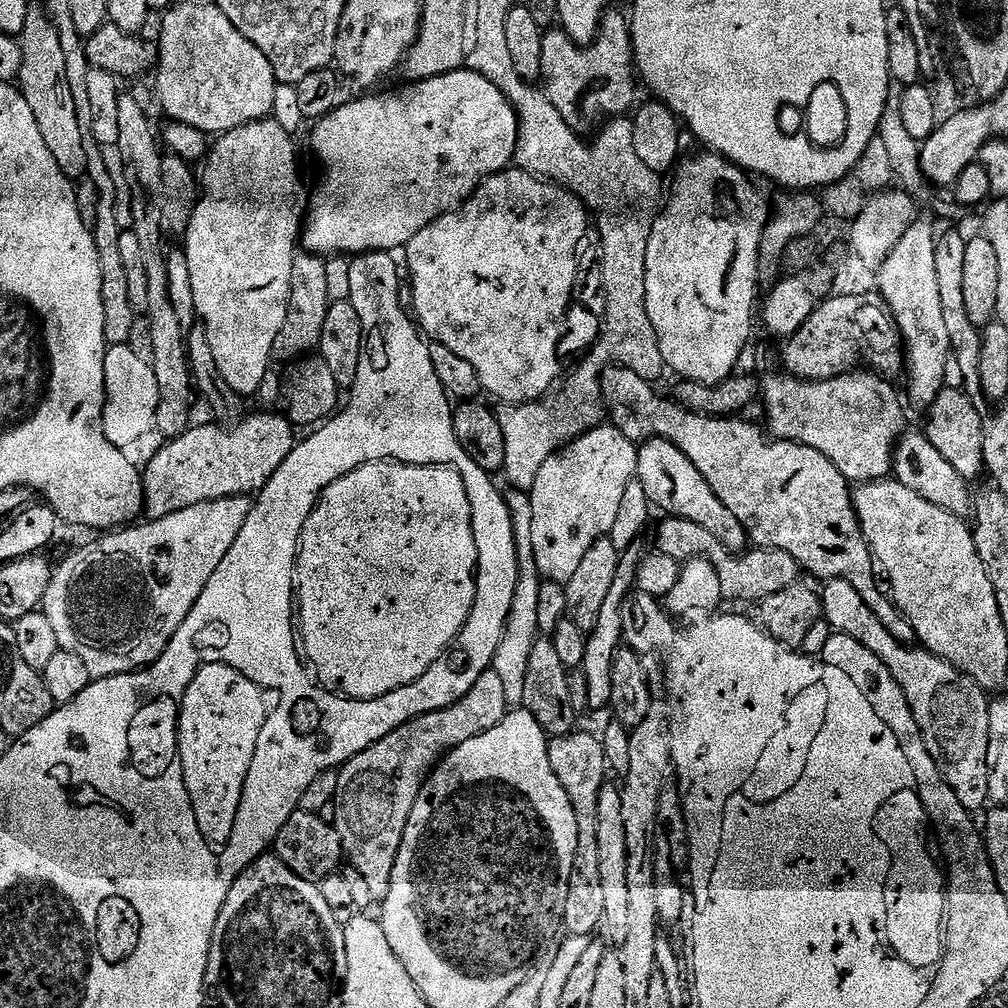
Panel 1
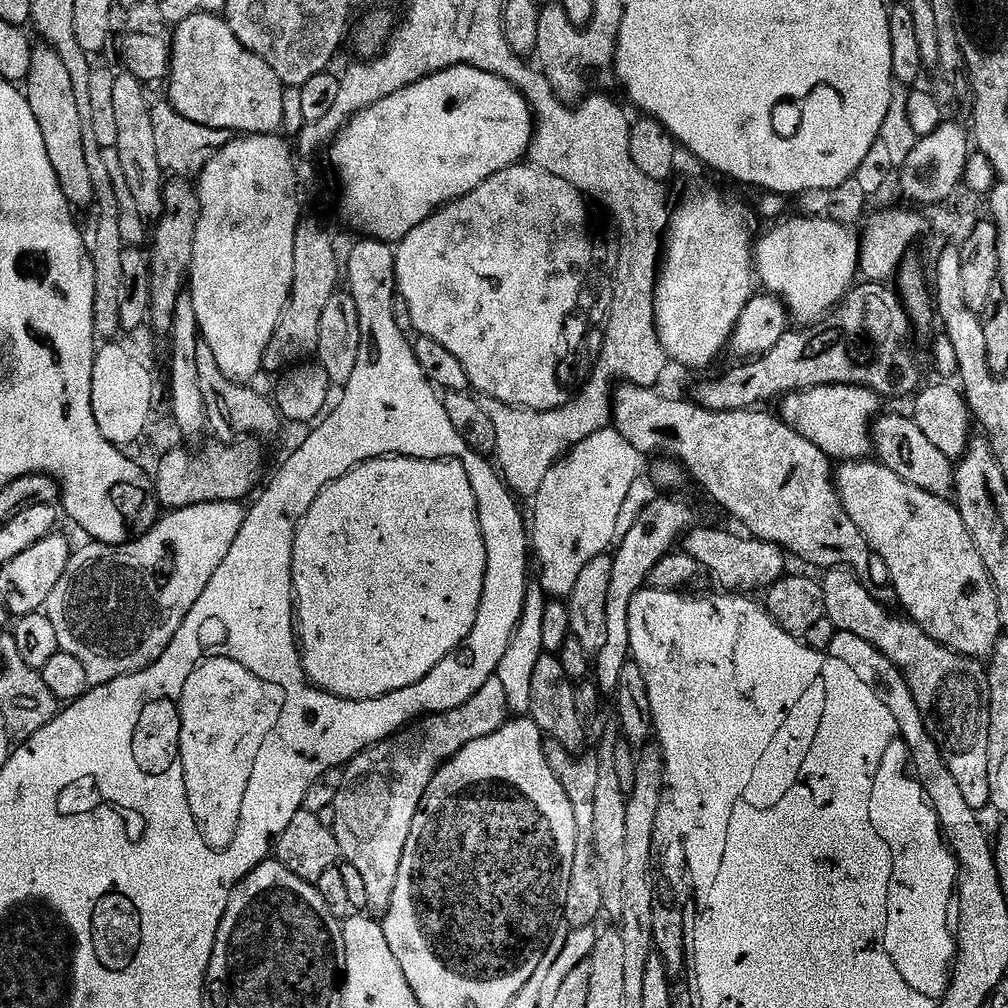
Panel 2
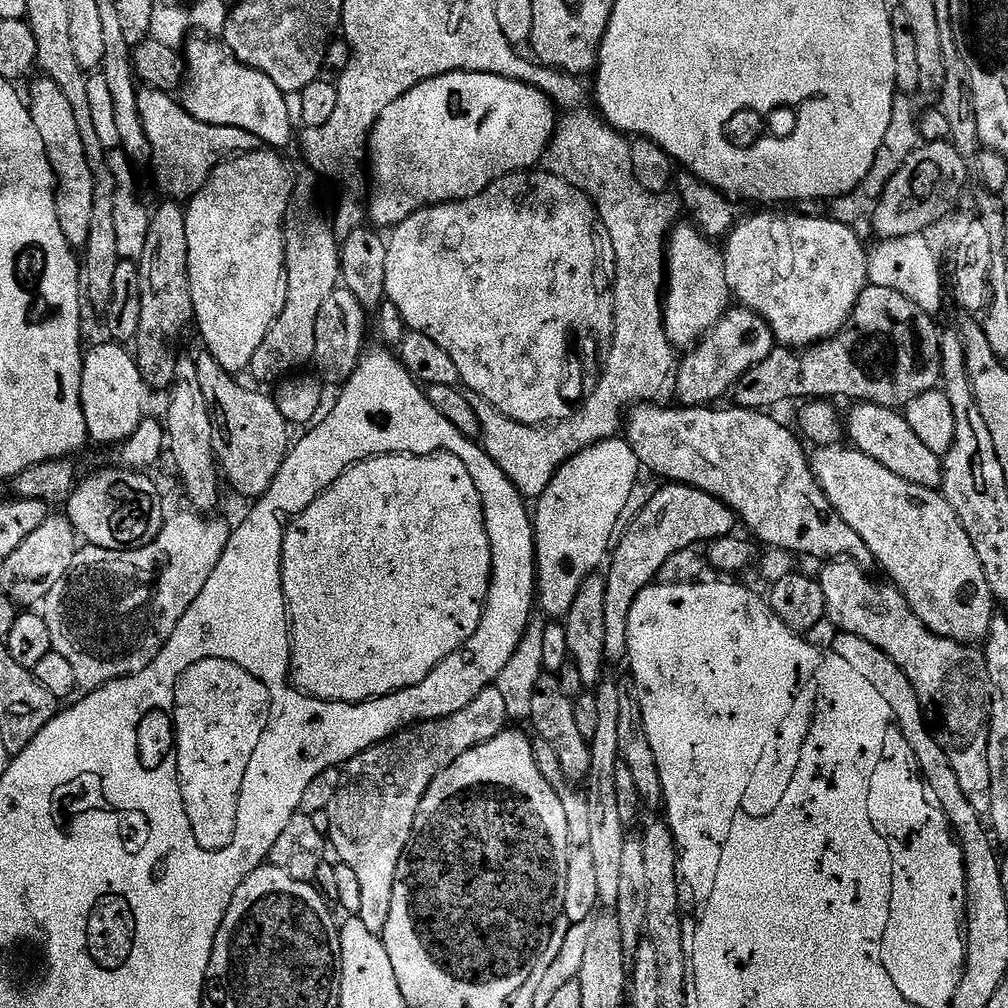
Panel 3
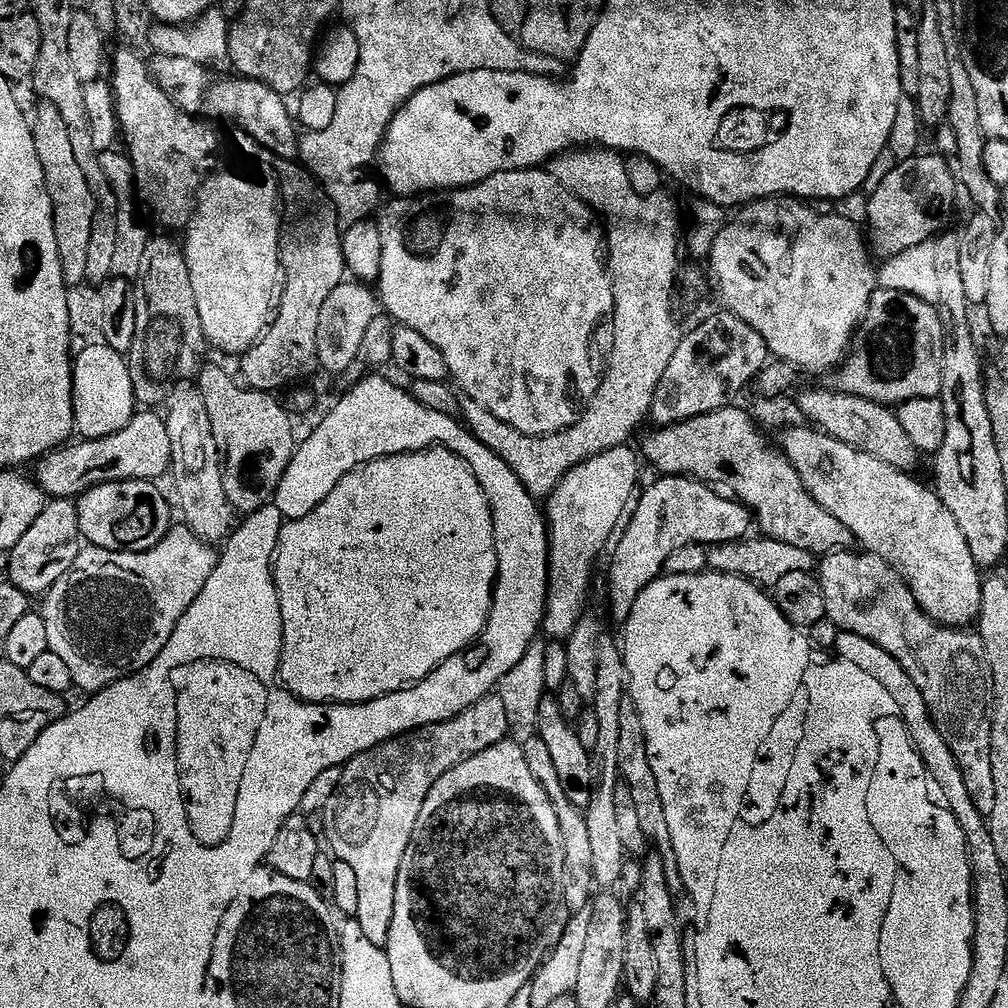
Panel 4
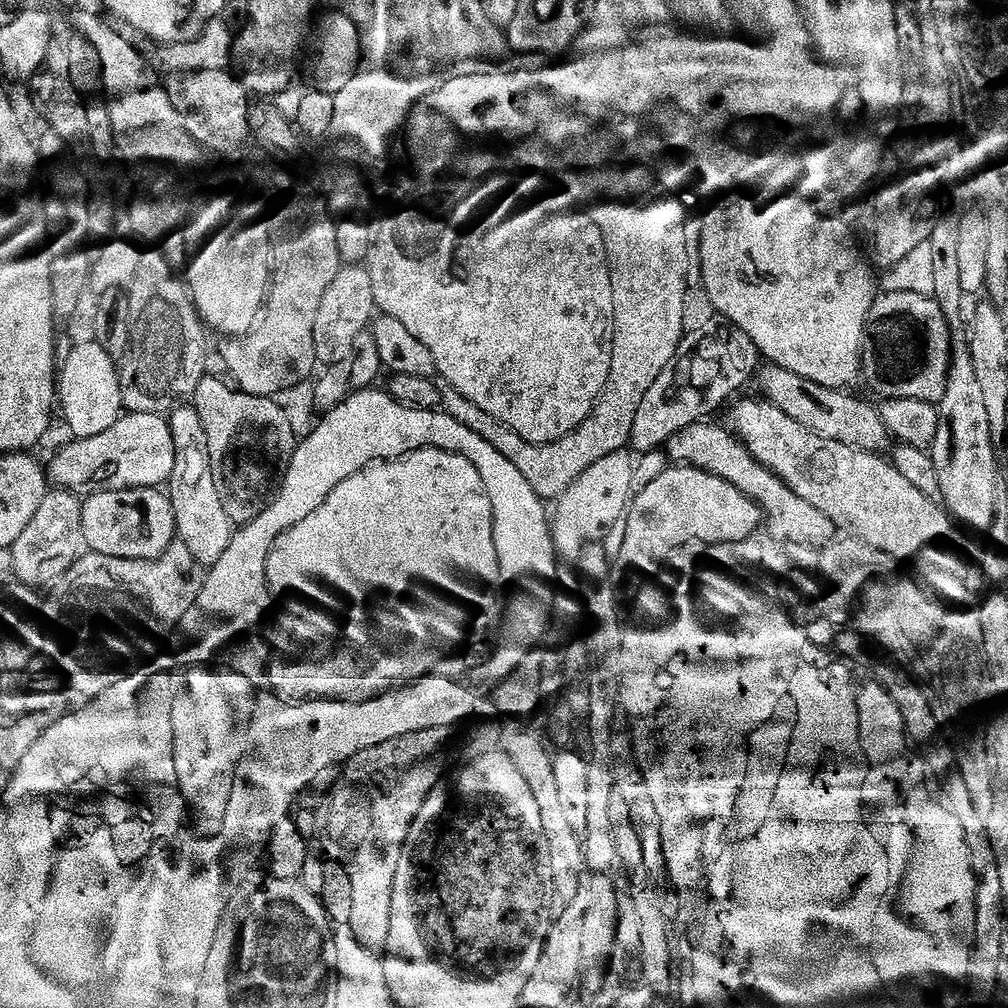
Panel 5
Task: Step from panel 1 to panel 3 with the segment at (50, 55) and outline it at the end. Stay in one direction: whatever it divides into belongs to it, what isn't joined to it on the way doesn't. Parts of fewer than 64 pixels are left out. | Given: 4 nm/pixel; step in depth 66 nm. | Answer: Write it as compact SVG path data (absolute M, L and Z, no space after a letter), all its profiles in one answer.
M45 75L39 79L33 82L32 93L26 96L28 113L30 118L34 118L34 126L42 137L42 146L46 146L46 158L56 176L58 226L62 226L62 234L66 234L68 245L74 250L80 250L90 238L90 220L94 211L94 175L90 174L89 163L86 162L70 98L66 98L58 82Z

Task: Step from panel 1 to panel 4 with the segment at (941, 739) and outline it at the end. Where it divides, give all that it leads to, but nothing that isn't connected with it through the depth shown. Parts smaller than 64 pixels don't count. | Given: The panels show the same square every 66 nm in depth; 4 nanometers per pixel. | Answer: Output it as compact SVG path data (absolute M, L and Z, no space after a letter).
M867 550L852 551L829 552L819 561L818 579L822 586L822 594L826 598L827 617L837 624L840 632L849 632L869 639L901 664L902 669L913 679L914 686L921 692L921 698L928 707L928 713L937 731L945 739L946 746L950 746L962 770L962 778L966 782L966 790L974 806L981 816L991 816L994 813L995 792L990 742L996 692L993 686L993 670L979 631L948 628L937 620L931 620L920 609L911 586L904 581L897 568L893 568L882 557L873 556Z

